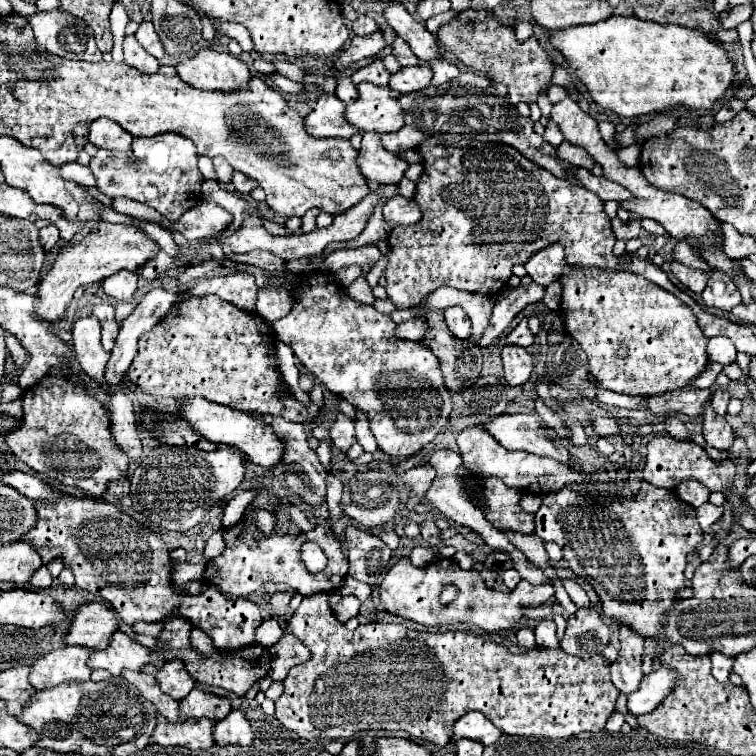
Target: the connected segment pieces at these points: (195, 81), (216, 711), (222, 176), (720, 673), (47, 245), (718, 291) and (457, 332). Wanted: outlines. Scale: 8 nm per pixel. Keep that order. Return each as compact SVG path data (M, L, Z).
M208 48L176 64L176 72L184 82L204 90L246 88L250 80L250 70L242 60Z
M194 688L182 702L180 702L180 720L190 720L190 718L214 718L222 720L224 716L230 714L232 702L226 696L214 696L210 692Z
M214 158L214 170L216 170L216 180L218 180L220 184L230 184L230 178L232 178L234 168L232 168L226 160Z
M714 652L710 654L712 658L712 676L718 680L718 682L728 682L728 674L732 672L732 666L734 666L734 658L728 658L720 652Z
M48 224L48 226L44 226L40 230L40 244L42 244L44 252L48 252L50 248L54 248L58 240L60 240L60 236L58 236L58 228L54 224Z
M712 272L708 278L708 284L702 292L704 306L718 308L718 310L732 310L736 304L742 302L738 288L732 284L732 278L724 272Z
M460 306L446 308L444 316L446 316L446 324L448 324L450 332L456 338L468 338L470 336L470 320L468 320L466 312Z

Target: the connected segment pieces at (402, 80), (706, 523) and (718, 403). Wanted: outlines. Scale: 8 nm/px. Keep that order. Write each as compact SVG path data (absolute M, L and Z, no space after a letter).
M418 64L418 66L406 66L400 68L396 74L390 76L390 88L396 90L398 94L410 94L416 90L422 90L428 86L432 80L432 70L428 64Z
M706 502L706 504L700 506L700 508L696 508L698 524L702 526L702 530L710 528L710 526L712 526L720 516L722 516L722 512L724 512L722 506L714 506L714 504L710 504L710 502Z
M714 390L712 394L712 406L718 414L726 414L726 406L728 406L728 400L730 400L730 394L726 390Z

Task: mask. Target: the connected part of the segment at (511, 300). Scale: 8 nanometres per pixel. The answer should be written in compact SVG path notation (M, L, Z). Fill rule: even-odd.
M532 282L528 286L520 284L518 288L504 288L498 296L496 296L496 304L490 316L490 324L480 340L480 346L490 346L494 338L498 338L506 326L514 320L514 316L524 310L528 304L542 300L544 296L544 286Z

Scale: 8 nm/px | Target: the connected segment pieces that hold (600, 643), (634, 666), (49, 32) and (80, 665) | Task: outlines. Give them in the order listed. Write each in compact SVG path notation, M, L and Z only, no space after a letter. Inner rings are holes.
M588 604L584 608L578 608L578 612L568 618L568 628L564 638L560 640L560 648L568 654L590 658L594 654L602 654L608 638L608 626L594 610L594 606Z
M620 626L620 654L618 660L610 664L612 682L622 694L632 694L640 688L642 680L642 650L644 638L636 636L626 626Z
M38 12L30 16L28 22L32 24L36 42L42 50L68 60L102 60L102 52L96 46L92 28L84 20L72 16L70 12Z
M64 646L48 652L38 662L34 662L30 672L30 684L36 690L58 686L66 680L90 680L90 648L86 646Z

